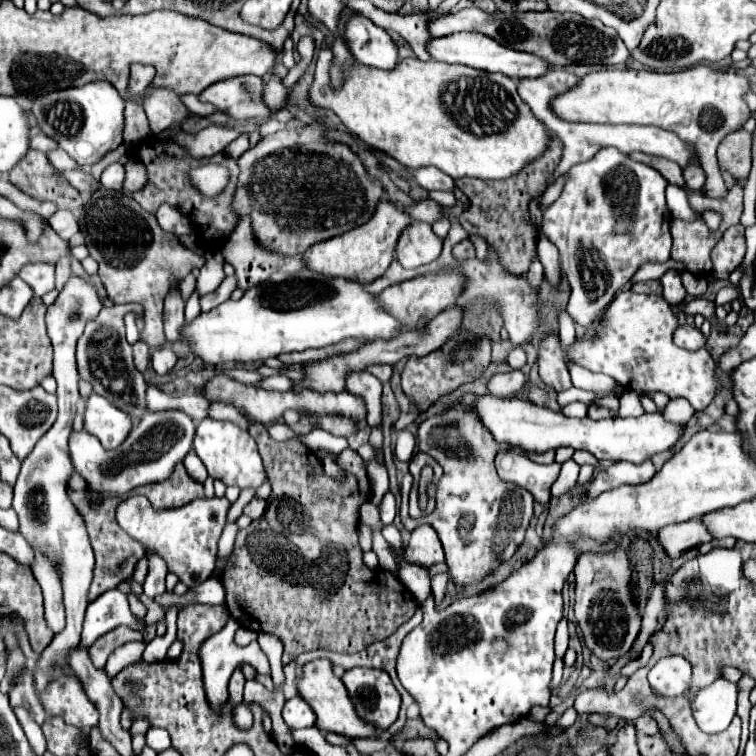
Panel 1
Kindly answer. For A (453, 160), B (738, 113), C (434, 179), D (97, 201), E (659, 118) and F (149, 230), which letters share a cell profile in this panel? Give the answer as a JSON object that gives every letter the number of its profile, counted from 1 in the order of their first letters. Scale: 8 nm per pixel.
{"A":1,"B":2,"C":3,"D":4,"E":2,"F":4}

